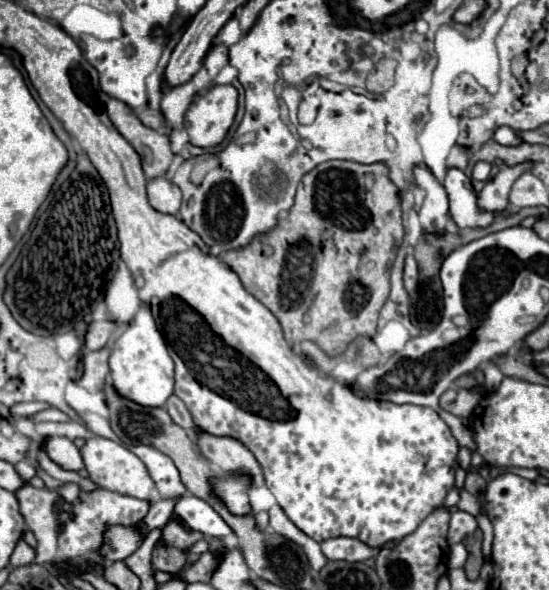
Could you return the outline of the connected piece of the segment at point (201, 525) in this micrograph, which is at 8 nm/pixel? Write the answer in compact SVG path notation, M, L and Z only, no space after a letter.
M186 494L184 498L180 498L174 506L174 514L194 532L200 532L204 536L214 536L214 538L226 538L228 534L232 534L232 530L228 528L228 524L212 510L212 506L208 506L208 502Z

